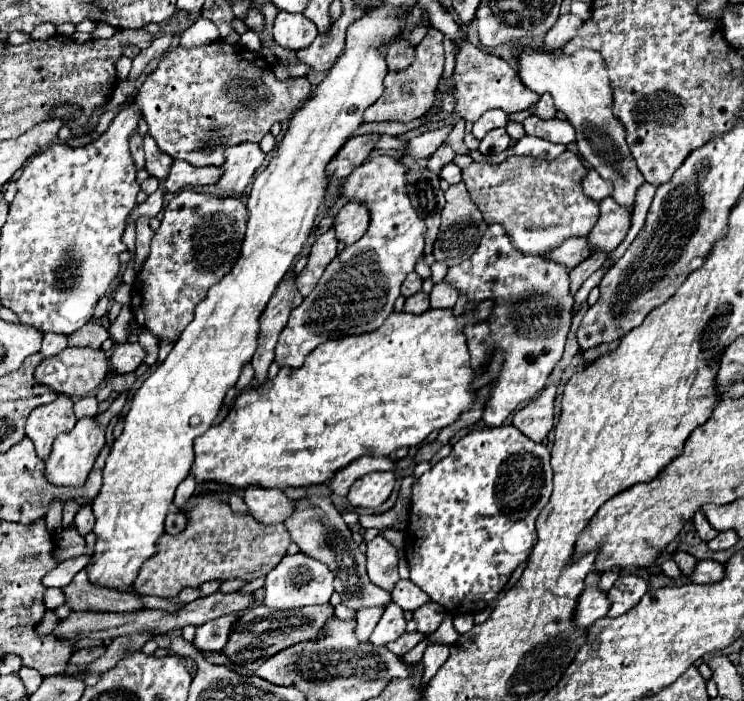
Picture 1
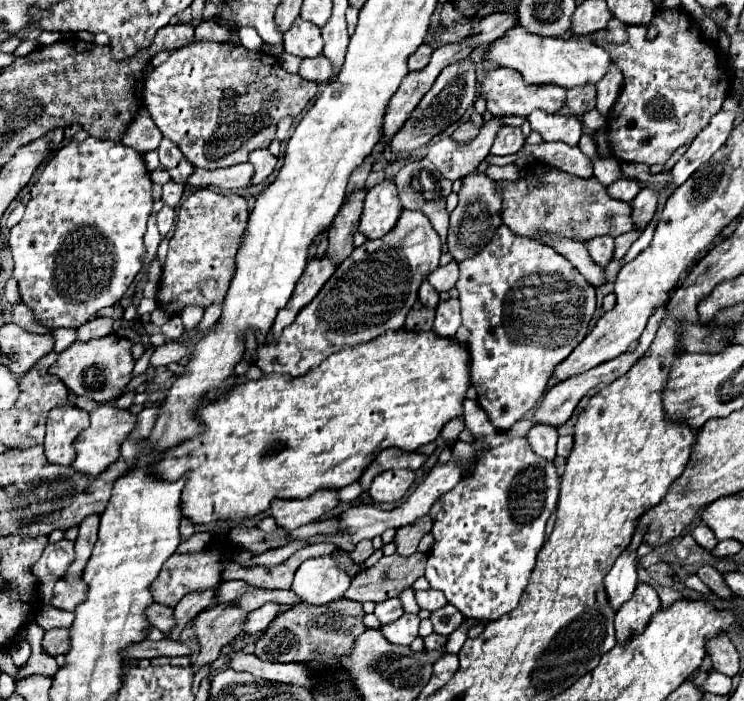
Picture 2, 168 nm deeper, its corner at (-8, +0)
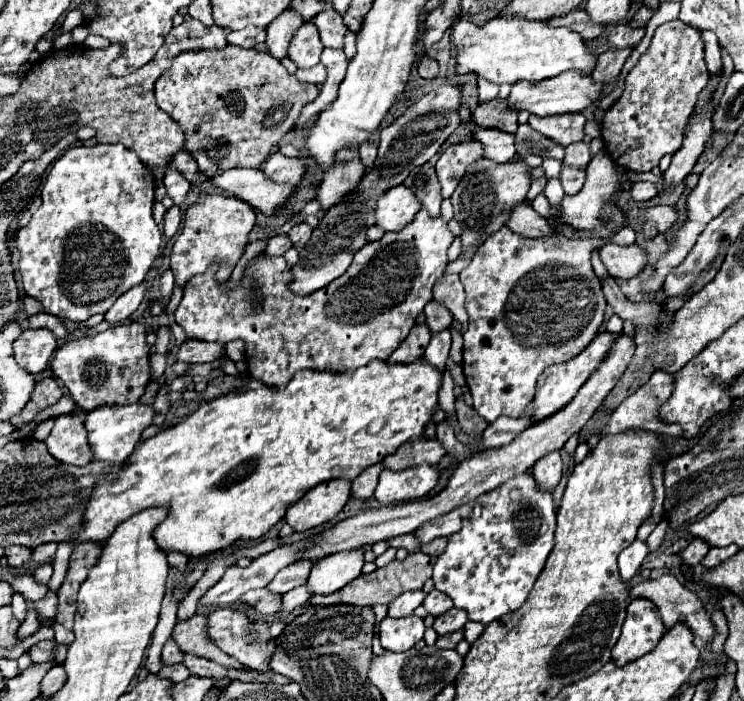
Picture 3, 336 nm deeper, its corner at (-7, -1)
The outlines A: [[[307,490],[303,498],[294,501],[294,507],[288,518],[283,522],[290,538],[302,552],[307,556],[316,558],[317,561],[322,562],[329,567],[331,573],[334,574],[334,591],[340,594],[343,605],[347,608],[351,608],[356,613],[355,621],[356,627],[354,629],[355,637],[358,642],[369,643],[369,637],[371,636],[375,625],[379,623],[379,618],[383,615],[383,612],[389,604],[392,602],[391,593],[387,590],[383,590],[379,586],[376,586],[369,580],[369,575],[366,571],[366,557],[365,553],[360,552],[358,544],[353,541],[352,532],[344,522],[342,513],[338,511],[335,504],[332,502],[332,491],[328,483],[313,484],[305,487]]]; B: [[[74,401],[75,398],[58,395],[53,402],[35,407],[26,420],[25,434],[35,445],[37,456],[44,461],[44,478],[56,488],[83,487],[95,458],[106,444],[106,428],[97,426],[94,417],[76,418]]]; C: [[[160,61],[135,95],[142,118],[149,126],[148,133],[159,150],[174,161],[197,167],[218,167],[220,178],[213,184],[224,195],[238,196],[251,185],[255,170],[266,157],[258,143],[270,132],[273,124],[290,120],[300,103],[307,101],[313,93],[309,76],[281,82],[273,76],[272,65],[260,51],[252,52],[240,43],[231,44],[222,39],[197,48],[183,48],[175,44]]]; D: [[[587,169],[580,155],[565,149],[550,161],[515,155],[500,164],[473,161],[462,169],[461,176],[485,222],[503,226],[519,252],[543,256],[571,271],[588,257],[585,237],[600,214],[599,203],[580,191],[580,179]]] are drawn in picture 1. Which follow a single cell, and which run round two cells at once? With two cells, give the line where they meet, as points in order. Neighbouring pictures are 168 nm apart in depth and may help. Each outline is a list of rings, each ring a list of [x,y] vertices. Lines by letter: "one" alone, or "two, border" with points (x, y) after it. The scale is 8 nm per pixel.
A: two, border (384, 608), (372, 606), (361, 608), (357, 612)
B: two, border (78, 419), (73, 427), (61, 433), (52, 442), (50, 452), (43, 460)
C: two, border (257, 143), (241, 141), (230, 145), (225, 150), (223, 160), (219, 166)
D: two, border (584, 238), (582, 236), (569, 237), (543, 256)

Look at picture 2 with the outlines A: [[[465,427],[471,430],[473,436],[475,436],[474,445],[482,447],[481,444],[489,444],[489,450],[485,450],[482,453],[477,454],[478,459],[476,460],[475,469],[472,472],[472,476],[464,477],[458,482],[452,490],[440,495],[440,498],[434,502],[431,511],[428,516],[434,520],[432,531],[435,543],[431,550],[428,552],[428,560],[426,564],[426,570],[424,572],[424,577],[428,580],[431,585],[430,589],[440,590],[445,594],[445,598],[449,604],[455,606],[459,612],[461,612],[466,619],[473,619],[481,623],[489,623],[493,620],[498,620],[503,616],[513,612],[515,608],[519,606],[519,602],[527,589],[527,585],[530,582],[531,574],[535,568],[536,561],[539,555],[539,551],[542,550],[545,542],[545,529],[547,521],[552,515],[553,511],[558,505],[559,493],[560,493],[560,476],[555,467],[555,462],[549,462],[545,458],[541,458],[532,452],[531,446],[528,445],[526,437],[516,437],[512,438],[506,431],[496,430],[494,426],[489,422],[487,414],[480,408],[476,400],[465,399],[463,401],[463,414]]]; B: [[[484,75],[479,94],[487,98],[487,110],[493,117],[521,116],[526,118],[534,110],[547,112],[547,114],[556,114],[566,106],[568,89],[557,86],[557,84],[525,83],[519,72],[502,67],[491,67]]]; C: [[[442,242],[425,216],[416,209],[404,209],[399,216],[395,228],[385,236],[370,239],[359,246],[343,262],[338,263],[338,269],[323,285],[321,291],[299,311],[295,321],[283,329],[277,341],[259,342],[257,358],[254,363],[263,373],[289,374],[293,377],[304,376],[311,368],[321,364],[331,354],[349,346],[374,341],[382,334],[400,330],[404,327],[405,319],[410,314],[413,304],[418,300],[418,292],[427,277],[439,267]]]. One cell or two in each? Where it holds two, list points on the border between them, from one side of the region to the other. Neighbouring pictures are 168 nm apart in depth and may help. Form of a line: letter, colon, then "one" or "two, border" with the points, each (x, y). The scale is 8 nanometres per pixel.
A: one
B: one
C: one

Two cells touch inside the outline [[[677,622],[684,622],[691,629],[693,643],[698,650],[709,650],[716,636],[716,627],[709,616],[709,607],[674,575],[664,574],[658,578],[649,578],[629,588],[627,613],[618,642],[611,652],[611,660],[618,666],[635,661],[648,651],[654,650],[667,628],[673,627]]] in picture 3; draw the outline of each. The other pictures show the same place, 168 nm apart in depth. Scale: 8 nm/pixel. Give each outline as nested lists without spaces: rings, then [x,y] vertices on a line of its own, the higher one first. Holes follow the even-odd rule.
[[[664,574],[658,578],[649,578],[629,588],[629,600],[634,598],[645,598],[654,603],[666,628],[673,627],[677,622],[684,622],[693,633],[694,646],[698,650],[709,650],[716,636],[716,627],[709,616],[709,607],[705,606],[698,595],[689,591],[674,575]]]
[[[645,598],[629,600],[627,613],[611,660],[618,666],[635,661],[650,650],[667,630],[654,603]]]

